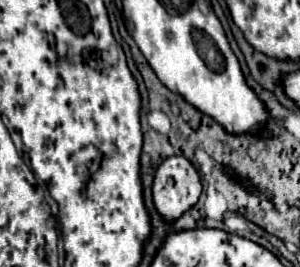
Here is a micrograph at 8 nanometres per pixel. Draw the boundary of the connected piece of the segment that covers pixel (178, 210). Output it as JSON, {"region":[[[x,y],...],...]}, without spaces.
{"region":[[[170,156],[156,170],[152,194],[156,210],[164,218],[179,218],[202,194],[200,174],[188,158]]]}

